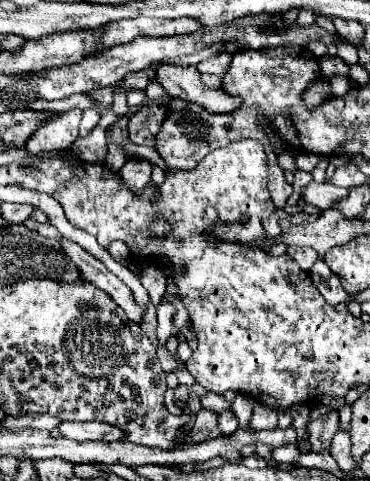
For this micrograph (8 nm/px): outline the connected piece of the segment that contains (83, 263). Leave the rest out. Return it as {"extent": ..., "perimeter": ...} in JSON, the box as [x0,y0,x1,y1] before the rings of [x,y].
{"extent":[60,238,146,322],"perimeter":[[[60,238],[60,244],[64,248],[64,252],[68,254],[68,258],[76,264],[76,268],[80,270],[80,276],[86,278],[88,282],[96,284],[98,288],[102,288],[104,292],[108,292],[112,296],[112,300],[128,314],[128,318],[132,322],[140,322],[142,314],[146,312],[146,308],[138,306],[134,302],[134,296],[132,292],[128,290],[128,286],[116,276],[112,274],[104,264],[102,260],[98,260],[96,256],[88,254],[82,246],[78,246],[76,242],[68,240],[68,238]]]}

